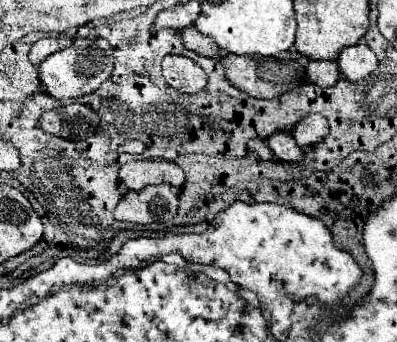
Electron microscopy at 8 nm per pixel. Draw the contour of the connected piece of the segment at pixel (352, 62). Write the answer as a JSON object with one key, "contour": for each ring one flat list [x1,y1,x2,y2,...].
{"contour":[[357,44,357,46,345,48,339,54,337,64,339,64,339,70,341,70,343,78,347,78,351,82,359,82,377,68,379,60,377,60,375,52,369,46]]}

